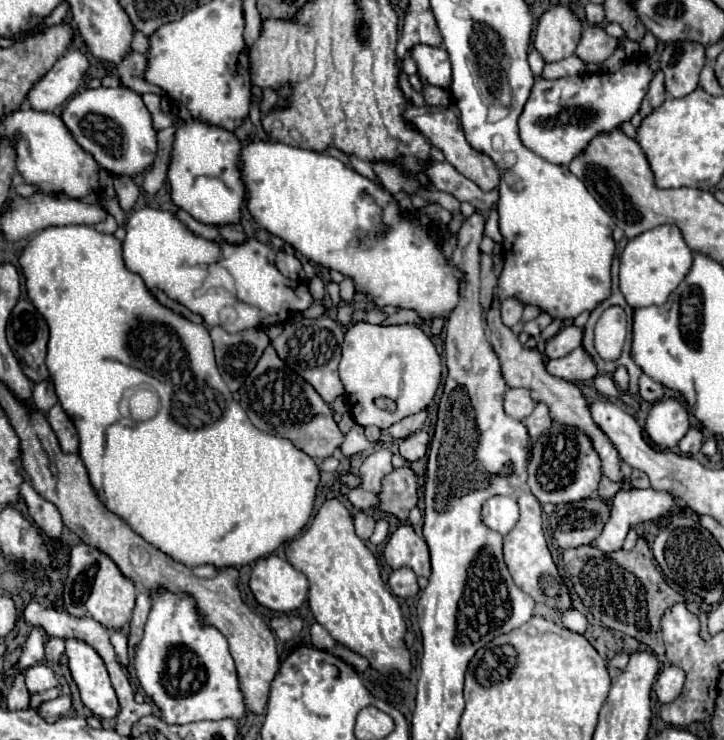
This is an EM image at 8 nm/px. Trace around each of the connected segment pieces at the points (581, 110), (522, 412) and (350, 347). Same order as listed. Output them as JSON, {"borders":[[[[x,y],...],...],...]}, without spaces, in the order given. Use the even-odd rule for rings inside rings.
{"borders":[[[[628,60],[618,72],[586,74],[586,80],[582,76],[560,80],[536,78],[532,94],[518,120],[522,144],[552,164],[568,166],[598,134],[618,130],[640,112],[652,78],[654,70],[646,60]]],[[[508,388],[506,390],[504,410],[508,416],[512,416],[516,420],[526,420],[532,414],[534,406],[536,406],[536,402],[532,400],[532,396],[526,388]]],[[[358,322],[348,328],[342,344],[342,360],[340,360],[340,380],[346,388],[346,394],[352,404],[352,416],[360,426],[378,426],[380,430],[390,428],[392,424],[400,422],[406,416],[418,414],[430,406],[440,386],[442,376],[442,360],[428,338],[420,328],[414,324],[400,324],[400,326],[372,326],[368,322]],[[376,398],[390,398],[396,402],[396,410],[382,410],[374,404]]]]}

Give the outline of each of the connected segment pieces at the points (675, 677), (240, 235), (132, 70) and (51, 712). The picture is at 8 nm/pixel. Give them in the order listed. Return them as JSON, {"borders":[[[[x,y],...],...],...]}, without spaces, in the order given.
{"borders":[[[[664,666],[654,682],[654,690],[660,702],[670,702],[678,698],[678,692],[682,692],[686,676],[678,666]]],[[[222,226],[222,228],[218,228],[218,230],[222,232],[222,236],[226,236],[226,240],[228,240],[230,244],[244,244],[244,242],[248,240],[248,236],[246,236],[242,230],[234,228],[234,226]]],[[[130,52],[120,64],[110,66],[110,68],[112,68],[114,74],[120,76],[122,84],[128,86],[128,88],[132,88],[134,92],[138,92],[138,94],[152,92],[152,94],[158,94],[158,96],[166,96],[166,92],[162,88],[158,88],[158,86],[154,86],[154,84],[150,84],[150,82],[144,80],[146,64],[148,64],[148,60],[142,54]]],[[[62,694],[62,696],[58,696],[56,700],[44,702],[44,704],[38,708],[38,712],[40,712],[42,716],[46,716],[46,720],[58,720],[58,718],[62,718],[62,716],[68,714],[70,704],[72,704],[72,698]]]]}

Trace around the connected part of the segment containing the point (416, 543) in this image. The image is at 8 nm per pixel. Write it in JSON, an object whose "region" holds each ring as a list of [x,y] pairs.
{"region":[[[402,524],[392,532],[384,550],[390,568],[410,568],[416,576],[430,576],[430,554],[424,538],[420,538],[410,524]]]}

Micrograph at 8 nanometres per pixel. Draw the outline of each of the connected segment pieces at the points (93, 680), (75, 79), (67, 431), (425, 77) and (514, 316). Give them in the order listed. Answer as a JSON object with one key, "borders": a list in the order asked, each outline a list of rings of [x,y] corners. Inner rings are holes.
{"borders":[[[[66,638],[64,656],[68,658],[68,668],[84,706],[100,718],[116,718],[118,698],[100,654],[82,640]]],[[[68,50],[30,90],[30,106],[42,112],[56,112],[56,108],[60,108],[80,88],[86,70],[88,58],[80,50]]],[[[56,404],[48,410],[48,422],[58,436],[62,450],[76,454],[78,452],[78,434],[76,434],[72,420],[66,416],[66,412],[62,410],[60,404]]],[[[418,44],[412,48],[412,58],[418,64],[418,76],[422,82],[440,88],[450,88],[452,68],[450,68],[448,52],[444,48],[430,48]]],[[[506,298],[502,304],[500,304],[500,314],[502,314],[502,322],[508,326],[508,328],[516,328],[520,324],[520,318],[522,318],[522,304],[514,298]]]]}

